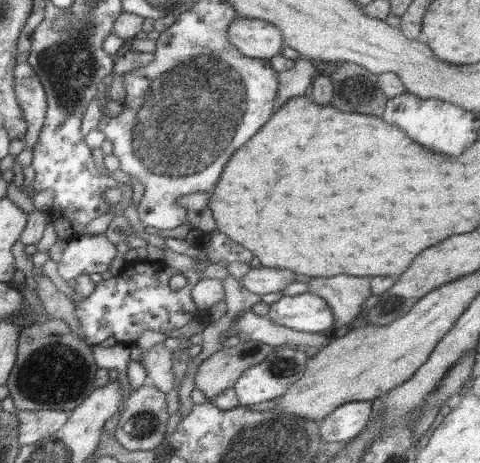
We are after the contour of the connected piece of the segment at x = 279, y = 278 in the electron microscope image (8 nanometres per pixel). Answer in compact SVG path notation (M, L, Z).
M262 267L250 268L242 277L241 286L252 294L268 294L282 292L296 278L296 273L290 270Z

